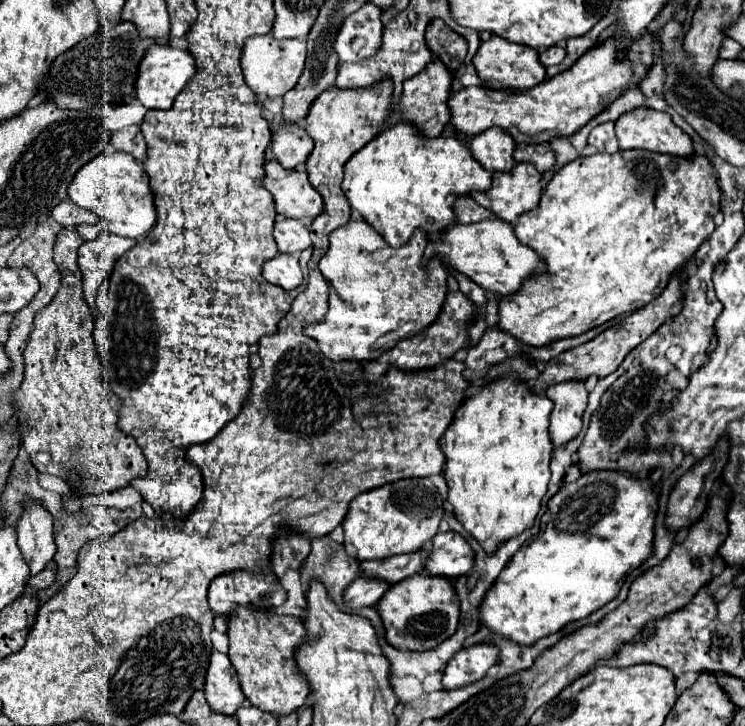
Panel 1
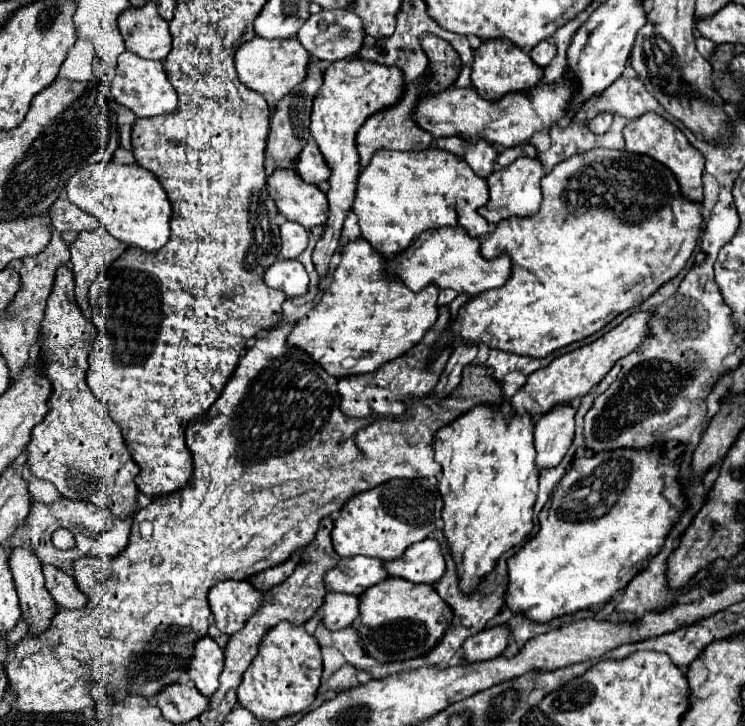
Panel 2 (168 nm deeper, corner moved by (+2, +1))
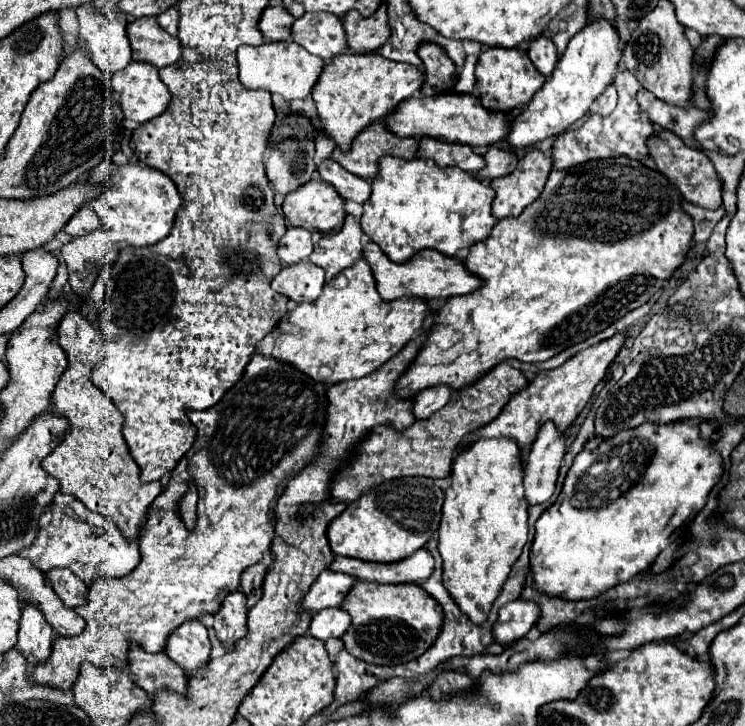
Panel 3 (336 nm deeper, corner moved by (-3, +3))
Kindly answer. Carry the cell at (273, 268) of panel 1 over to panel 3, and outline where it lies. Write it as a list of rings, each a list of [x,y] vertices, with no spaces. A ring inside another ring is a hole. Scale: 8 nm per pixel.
[[[312,262],[288,264],[274,278],[272,288],[294,302],[314,302],[324,286],[324,270]]]

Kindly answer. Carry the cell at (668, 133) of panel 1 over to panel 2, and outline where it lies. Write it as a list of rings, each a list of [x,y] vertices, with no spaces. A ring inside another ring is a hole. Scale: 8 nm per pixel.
[[[645,114],[643,118],[637,118],[635,122],[629,122],[623,130],[623,136],[625,136],[625,150],[627,152],[635,152],[635,154],[645,154],[657,162],[661,162],[663,166],[667,166],[677,182],[679,182],[679,188],[683,192],[683,196],[691,202],[703,202],[703,182],[701,182],[701,176],[703,176],[703,170],[705,170],[705,158],[699,150],[695,150],[685,134],[669,124],[665,118],[657,116],[657,114]]]

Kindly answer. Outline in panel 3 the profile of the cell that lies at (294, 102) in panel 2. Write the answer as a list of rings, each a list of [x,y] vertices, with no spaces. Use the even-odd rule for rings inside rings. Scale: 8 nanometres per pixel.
[[[306,136],[306,140],[284,138],[266,150],[266,176],[274,184],[274,190],[280,194],[288,194],[298,186],[306,184],[316,170],[314,164],[314,140]]]

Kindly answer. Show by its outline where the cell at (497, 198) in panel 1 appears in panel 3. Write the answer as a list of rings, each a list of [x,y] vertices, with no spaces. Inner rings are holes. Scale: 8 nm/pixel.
[[[528,150],[524,158],[520,158],[518,168],[508,176],[500,176],[492,180],[492,188],[496,190],[496,198],[492,202],[494,218],[518,216],[528,204],[532,204],[552,170],[552,160],[540,150]]]

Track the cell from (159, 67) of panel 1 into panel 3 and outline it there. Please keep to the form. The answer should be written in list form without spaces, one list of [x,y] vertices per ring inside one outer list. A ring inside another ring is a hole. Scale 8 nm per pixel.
[[[136,60],[112,76],[112,88],[120,94],[124,116],[140,124],[160,116],[172,102],[172,94],[162,84],[158,70]]]

